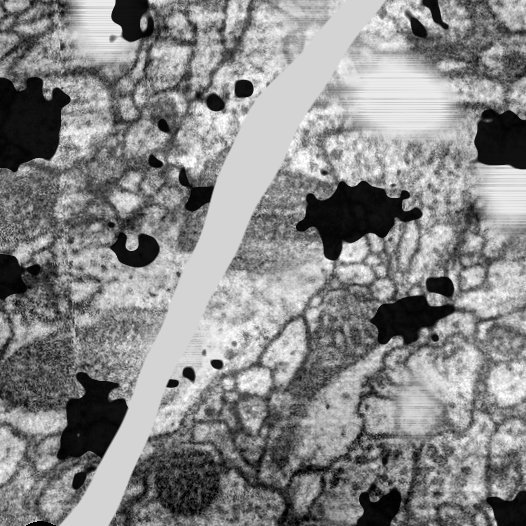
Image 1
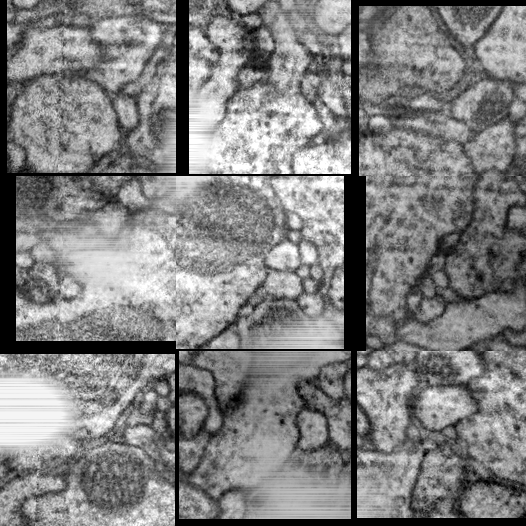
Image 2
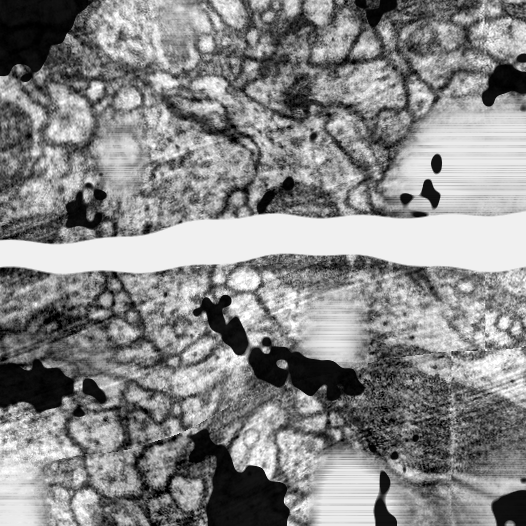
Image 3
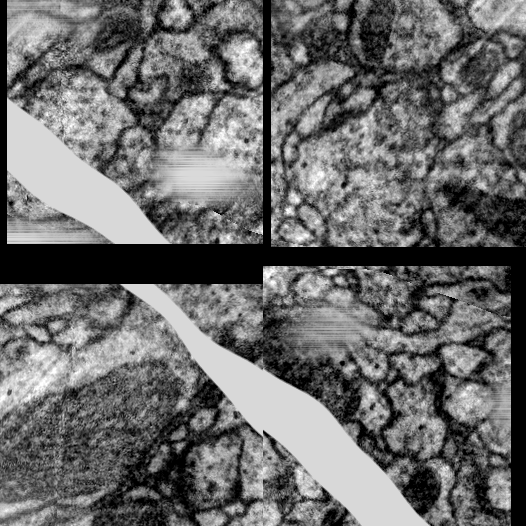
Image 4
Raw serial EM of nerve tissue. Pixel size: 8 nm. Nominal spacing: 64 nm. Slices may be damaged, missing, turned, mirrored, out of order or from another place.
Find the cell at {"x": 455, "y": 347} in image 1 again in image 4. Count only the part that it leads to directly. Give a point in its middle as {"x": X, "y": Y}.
{"x": 418, "y": 430}

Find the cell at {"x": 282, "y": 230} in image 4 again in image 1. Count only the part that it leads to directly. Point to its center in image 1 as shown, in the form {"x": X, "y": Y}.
{"x": 354, "y": 249}

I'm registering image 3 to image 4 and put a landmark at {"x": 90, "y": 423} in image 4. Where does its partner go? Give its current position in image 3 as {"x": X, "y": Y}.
{"x": 424, "y": 409}

